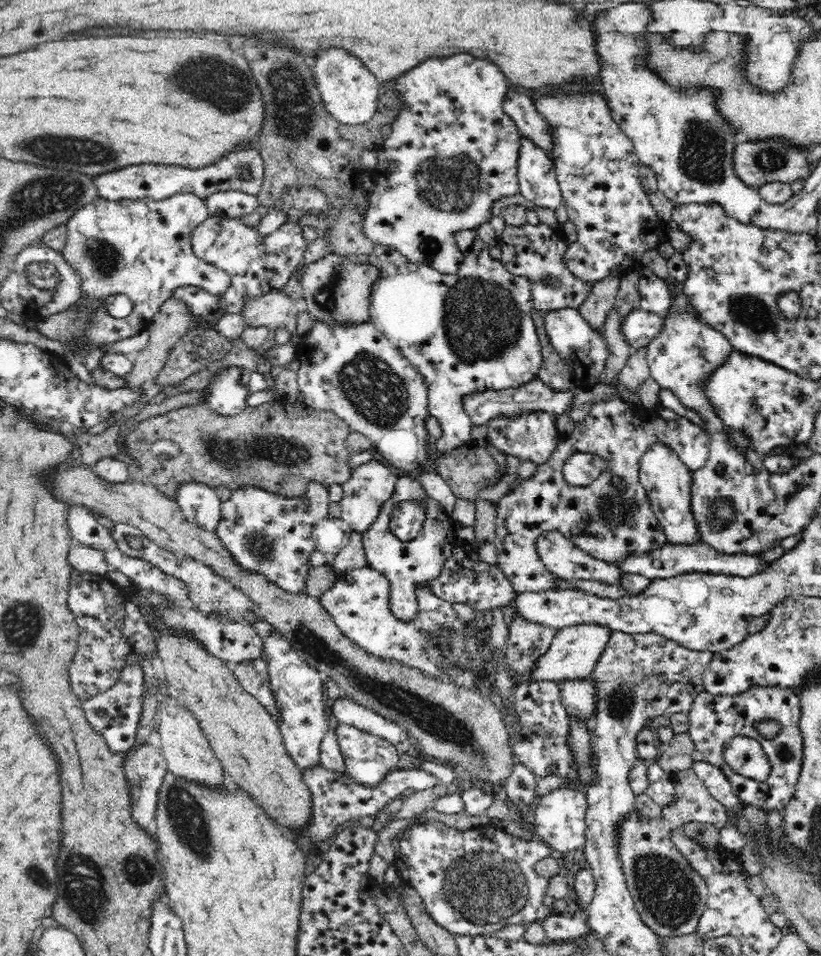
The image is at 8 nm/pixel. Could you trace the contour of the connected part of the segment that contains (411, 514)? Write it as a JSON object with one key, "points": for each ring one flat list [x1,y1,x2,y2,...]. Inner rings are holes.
{"points":[[407,499,392,508,389,526,398,539,410,541,420,534,424,521,429,516,430,511,426,510,426,506,420,500]]}

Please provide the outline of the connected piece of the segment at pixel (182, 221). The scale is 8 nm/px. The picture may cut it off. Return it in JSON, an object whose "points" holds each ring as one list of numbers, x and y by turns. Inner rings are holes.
{"points":[[176,193,162,199,148,196,135,200,98,197,73,213,64,224,66,242,59,252,78,281,78,298,68,310,70,325,74,325,74,330,70,332,67,343,74,356,88,360,94,353,106,354,110,349,113,350,118,341,126,341,138,335,158,314,160,307,170,299,172,291,178,286,194,286,216,298,230,288,230,275,207,265,190,248,192,229,208,217,205,199,192,193],[114,295,126,295,134,303,133,311,126,318,114,318,109,313,107,298]]}

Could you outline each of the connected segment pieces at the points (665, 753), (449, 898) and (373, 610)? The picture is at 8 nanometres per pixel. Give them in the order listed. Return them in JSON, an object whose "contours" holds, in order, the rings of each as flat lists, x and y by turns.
{"contours":[[[679,733,668,746,661,748,654,763,662,767,662,771,668,776,673,777,676,773,691,768,693,751,690,736,687,733]],[[439,821,417,823,405,829,395,843,397,854,391,863,402,879,408,880,424,899,432,918,446,930,457,935,484,935,508,925,540,922,550,910,544,905,549,880,534,871,538,860,556,855,542,840,523,841,494,824,459,831]],[[331,558,322,565,330,569,333,581,318,598,321,606,328,611,338,628,356,644,380,658,396,658,400,662,416,666,426,674,438,677,440,669,436,661,424,653,426,637,424,632,432,632,438,624,460,626,460,619,451,608,451,604,434,594,431,586,422,584,417,587,418,611,414,619,403,621,394,616,389,608,389,586,386,577,369,565,354,570,337,570]]]}

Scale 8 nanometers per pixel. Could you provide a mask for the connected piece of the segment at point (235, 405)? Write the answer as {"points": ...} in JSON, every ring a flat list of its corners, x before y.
{"points":[[230,368,217,376,208,389,207,405,221,414,236,414,246,406,246,397,251,396,247,386,239,384,239,368]]}

